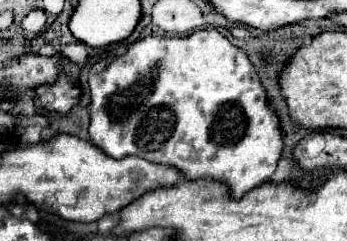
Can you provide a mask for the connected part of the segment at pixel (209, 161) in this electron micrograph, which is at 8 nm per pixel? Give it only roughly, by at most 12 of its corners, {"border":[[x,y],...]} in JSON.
{"border":[[217,29],[89,69],[91,143],[271,181],[279,119]]}

